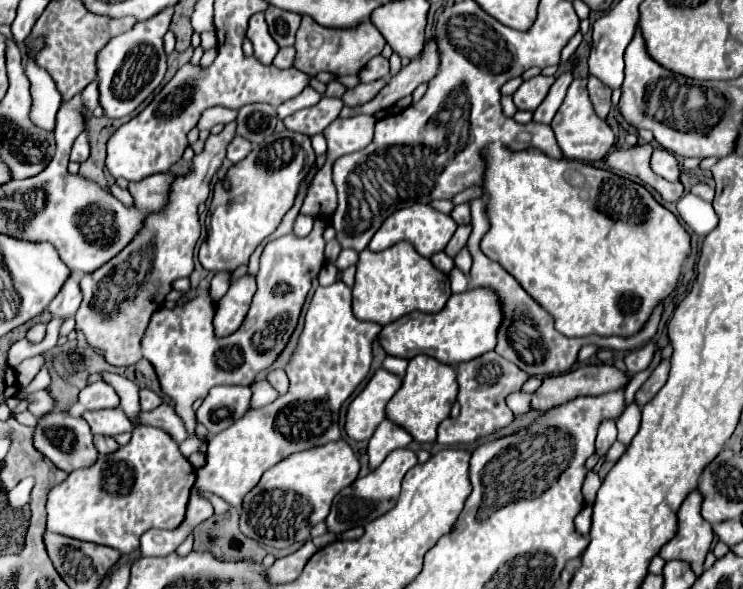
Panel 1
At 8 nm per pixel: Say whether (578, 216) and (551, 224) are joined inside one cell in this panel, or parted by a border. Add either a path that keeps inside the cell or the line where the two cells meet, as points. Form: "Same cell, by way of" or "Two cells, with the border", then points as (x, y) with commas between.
Same cell, by way of (571, 227)

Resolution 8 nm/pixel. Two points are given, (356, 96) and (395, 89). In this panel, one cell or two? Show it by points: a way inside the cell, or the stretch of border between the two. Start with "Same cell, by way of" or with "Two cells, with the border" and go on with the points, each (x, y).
Two cells, with the border (345, 105), (356, 107), (367, 104), (370, 100), (373, 100), (373, 97), (377, 96), (377, 93), (381, 92), (381, 89), (388, 83), (388, 78)

